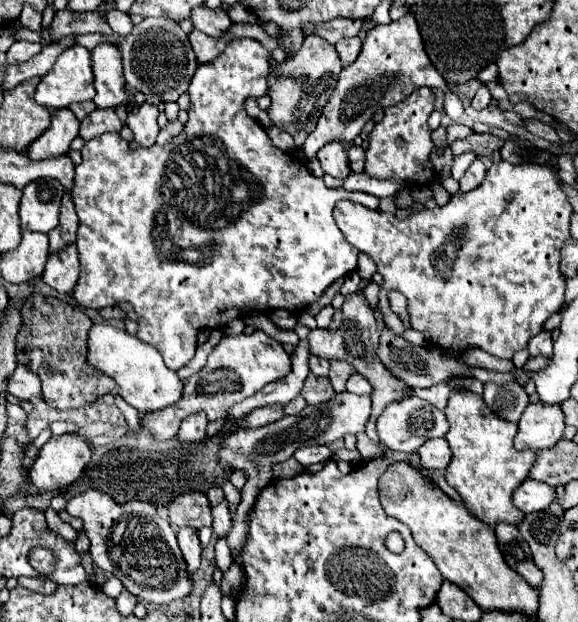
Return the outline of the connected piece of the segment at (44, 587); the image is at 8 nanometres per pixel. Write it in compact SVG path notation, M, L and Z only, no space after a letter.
M39 576L37 578L17 578L17 582L21 586L25 586L27 590L37 592L37 594L51 594L57 590L57 584L49 578L39 578Z

